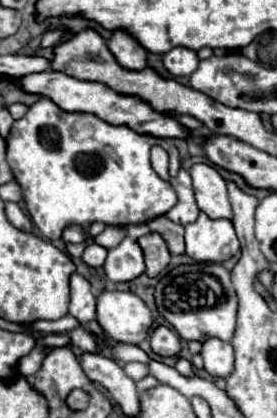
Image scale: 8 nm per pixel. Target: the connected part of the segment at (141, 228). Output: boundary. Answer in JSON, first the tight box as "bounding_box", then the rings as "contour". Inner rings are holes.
{"bounding_box":[104,224,148,282],"contour":[[[132,224],[128,226],[126,238],[108,250],[108,258],[104,262],[104,270],[108,280],[112,282],[130,282],[144,274],[144,254],[138,244],[138,238],[148,234],[148,224]]]}

